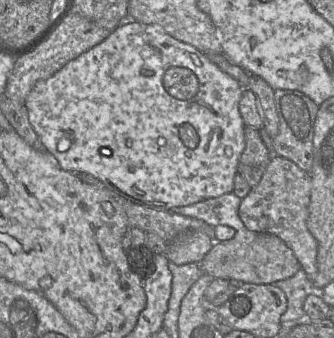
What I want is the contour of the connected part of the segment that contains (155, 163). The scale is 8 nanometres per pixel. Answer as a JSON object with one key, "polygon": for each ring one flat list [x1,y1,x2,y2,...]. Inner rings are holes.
{"polygon":[[125,20,101,43,68,62,53,76,37,82,28,94,24,106,44,151,55,158,59,167,78,175,92,176,135,204,170,210,233,191,239,159,245,148,245,124,239,111,239,102,244,89,236,79,223,72,207,54,193,45,175,39,161,26]]}

